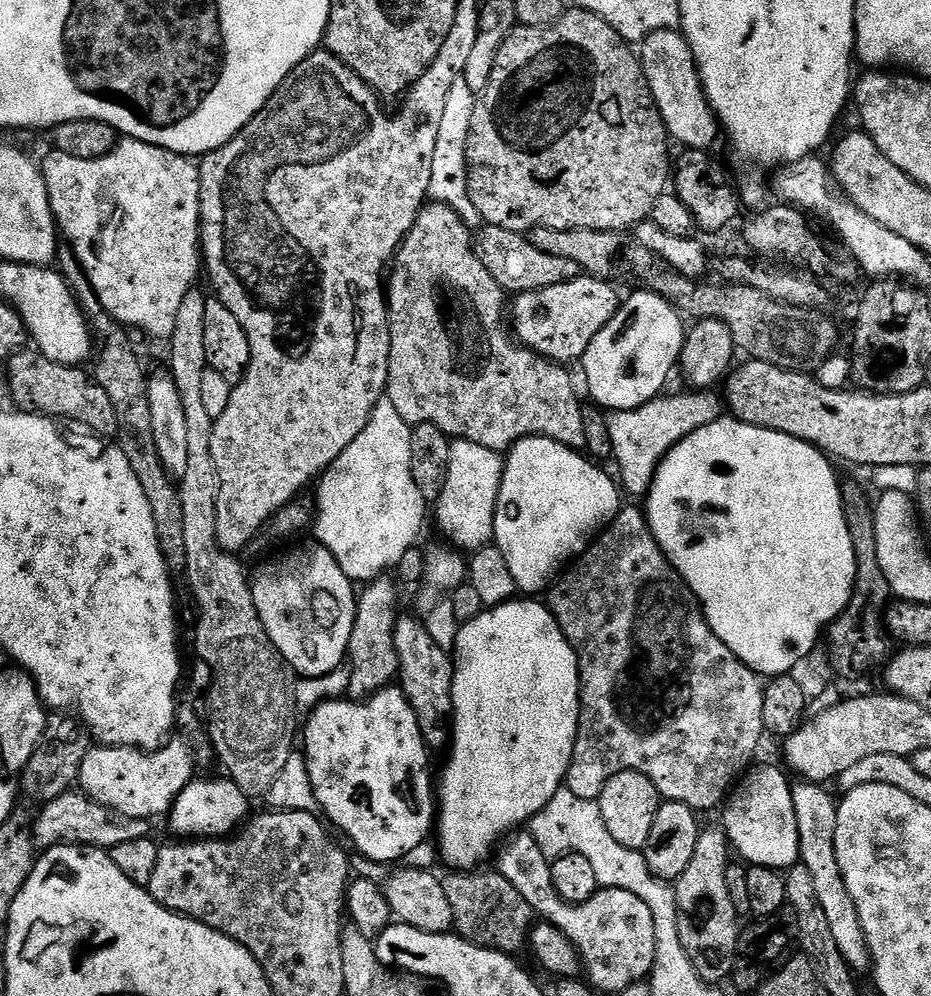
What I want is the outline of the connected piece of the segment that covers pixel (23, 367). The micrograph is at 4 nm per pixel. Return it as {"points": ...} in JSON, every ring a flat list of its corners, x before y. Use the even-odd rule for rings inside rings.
{"points":[[21,350,14,353,8,357,6,367,8,367,8,392,12,395,12,400,16,403,13,405,17,409,35,412,37,416,55,418,57,421,73,420,76,423,74,425,101,438,115,437,117,435,118,425,114,414,114,406,110,402,110,398,106,394,106,390,102,390,102,386,98,386,89,373,87,376,83,372,85,370,83,367,59,364,35,350]]}

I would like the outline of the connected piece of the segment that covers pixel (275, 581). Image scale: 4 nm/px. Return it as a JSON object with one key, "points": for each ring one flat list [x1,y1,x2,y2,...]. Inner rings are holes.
{"points":[[311,542,305,548,292,548,265,564,260,564,250,576,254,606,258,606,258,618,270,634,270,642,286,658,286,662,297,674,297,677,325,676,345,663,350,646,350,634,354,630,356,617,357,589,351,580,338,566,334,554,318,542]]}

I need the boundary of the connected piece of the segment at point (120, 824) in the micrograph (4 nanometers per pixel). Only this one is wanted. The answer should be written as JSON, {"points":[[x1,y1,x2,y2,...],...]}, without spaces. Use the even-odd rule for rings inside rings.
{"points":[[69,790,62,793,60,797,54,798,52,801,45,803,35,813,32,829,32,839,37,849,52,848,56,844,80,844,84,848,103,848,111,850,114,846,122,846,122,842,134,842,138,838,148,836,150,830,149,821,139,820,138,818,126,818,122,814,118,814,114,810,110,810,106,806,102,806,98,802,94,802,90,797,84,795,79,790]]}

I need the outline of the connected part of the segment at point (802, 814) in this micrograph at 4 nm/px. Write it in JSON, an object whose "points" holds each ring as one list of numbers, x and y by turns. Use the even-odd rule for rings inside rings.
{"points":[[796,782,792,786,792,813,798,818,798,842,800,843,799,863,806,866,810,879,814,882,814,894,818,894,818,902,826,913,826,922,830,922,830,934,834,934,834,942,838,942,838,950,853,973,867,973,870,968,870,957,866,940,862,934,862,924,858,922,858,910,846,890,846,882,842,882,842,870,838,870,838,854,834,850,834,830,838,826,837,801,827,792,824,784]]}

